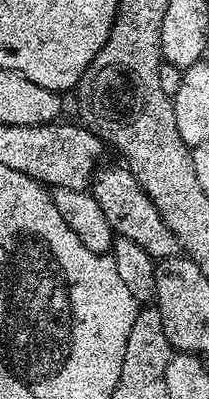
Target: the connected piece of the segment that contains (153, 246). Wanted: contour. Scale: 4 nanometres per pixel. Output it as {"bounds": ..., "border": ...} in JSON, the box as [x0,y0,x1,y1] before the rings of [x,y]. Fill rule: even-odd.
{"bounds":[92,163,180,259],"border":[[[115,163],[107,169],[99,168],[94,175],[92,192],[96,203],[100,203],[100,211],[104,211],[104,219],[108,219],[115,235],[144,247],[144,251],[148,251],[148,255],[155,259],[179,256],[180,246],[176,235],[172,235],[160,211],[156,211],[156,203],[148,199],[144,187],[140,187],[140,183],[136,183],[134,176],[121,164]]]}

